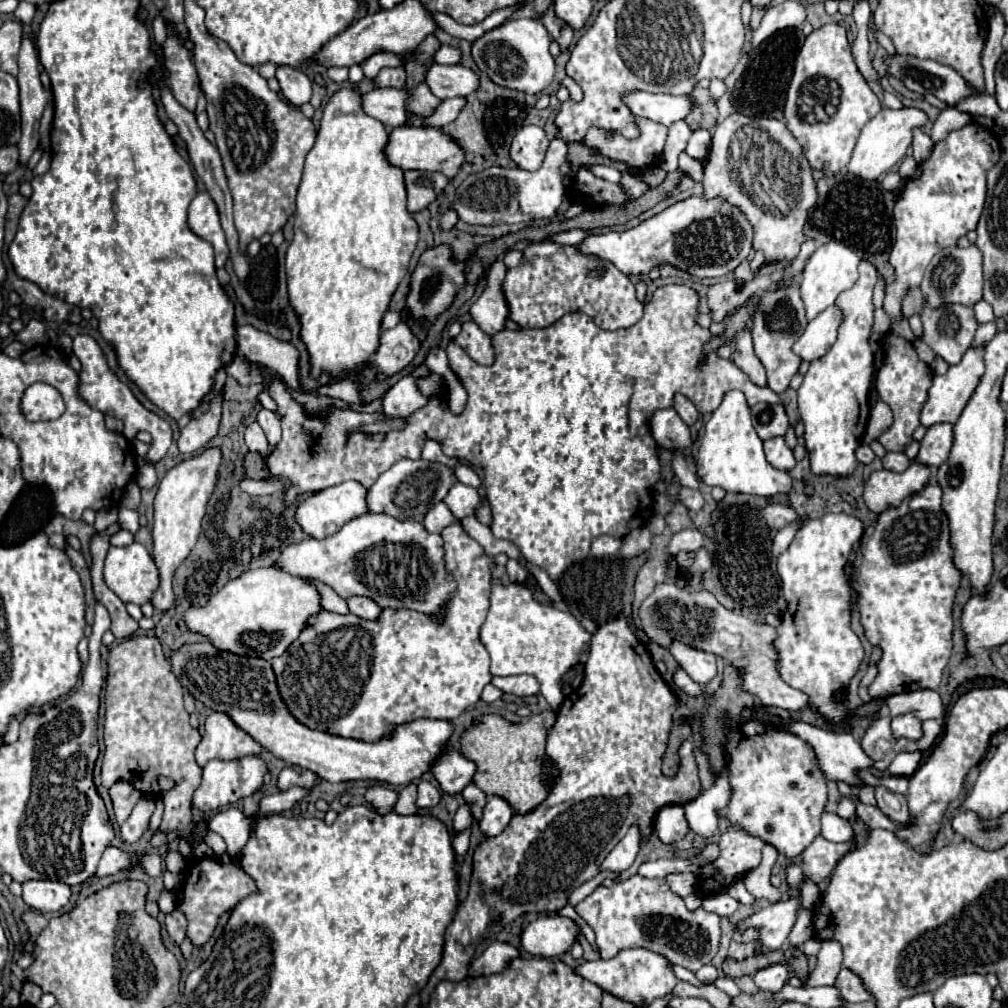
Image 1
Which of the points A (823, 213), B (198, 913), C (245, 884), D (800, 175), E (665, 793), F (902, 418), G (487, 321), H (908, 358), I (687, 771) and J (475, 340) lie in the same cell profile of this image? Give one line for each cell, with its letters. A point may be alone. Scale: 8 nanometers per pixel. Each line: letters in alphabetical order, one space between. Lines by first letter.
A
B C
D
E I
F H
G
J

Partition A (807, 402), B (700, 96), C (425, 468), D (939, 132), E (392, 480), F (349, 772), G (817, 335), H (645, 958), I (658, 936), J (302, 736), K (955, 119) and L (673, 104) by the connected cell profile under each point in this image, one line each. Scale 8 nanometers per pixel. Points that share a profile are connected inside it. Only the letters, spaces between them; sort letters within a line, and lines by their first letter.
A
B
C E
D K
F J
G
H
I
L

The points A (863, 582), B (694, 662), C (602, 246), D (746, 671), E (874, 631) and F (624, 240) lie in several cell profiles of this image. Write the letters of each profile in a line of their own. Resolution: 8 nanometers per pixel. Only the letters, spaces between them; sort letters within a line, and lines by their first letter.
A E
B
C F
D

